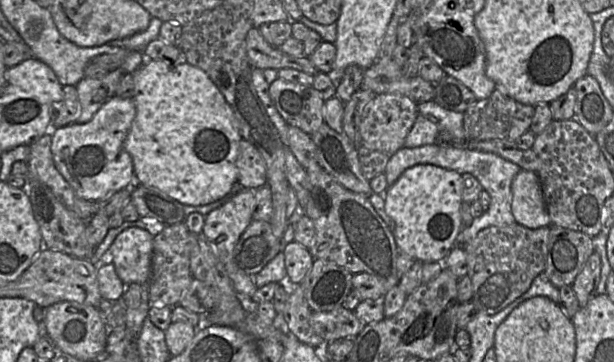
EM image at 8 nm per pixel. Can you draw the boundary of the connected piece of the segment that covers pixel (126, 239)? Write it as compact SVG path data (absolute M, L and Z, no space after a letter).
M135 226L120 232L102 256L104 263L112 263L125 284L148 284L151 278L154 236Z

